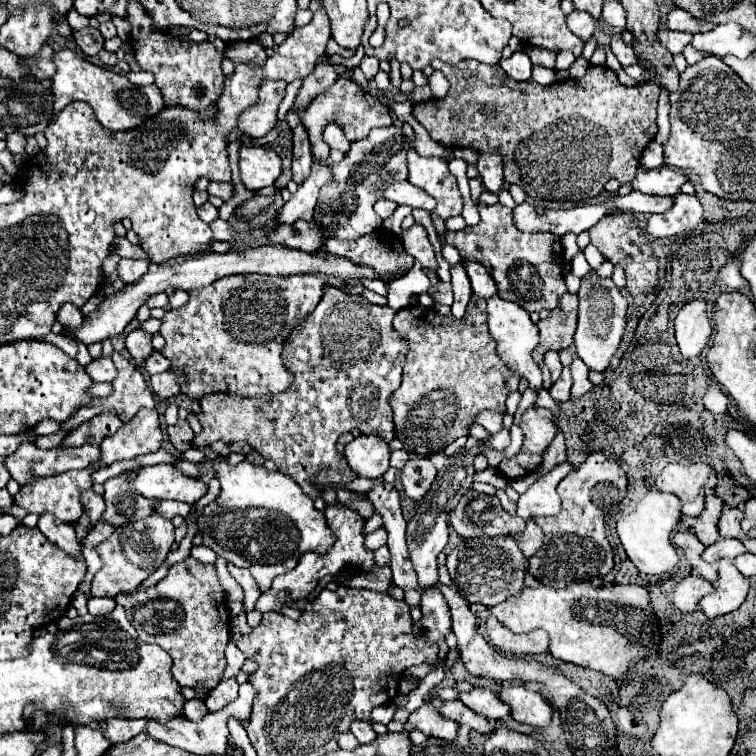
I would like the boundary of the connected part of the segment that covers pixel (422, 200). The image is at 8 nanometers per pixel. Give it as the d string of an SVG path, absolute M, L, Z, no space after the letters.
M395 181L395 185L389 185L383 193L385 199L395 201L399 205L409 205L409 207L421 207L425 211L431 211L435 207L435 199L423 193L423 189L413 187L409 181Z

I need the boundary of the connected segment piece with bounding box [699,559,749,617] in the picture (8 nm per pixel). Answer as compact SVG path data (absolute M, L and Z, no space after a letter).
M729 559L719 561L717 573L719 579L715 583L715 593L699 601L699 607L707 617L719 617L735 611L745 601L749 591L749 579L737 571L733 561Z

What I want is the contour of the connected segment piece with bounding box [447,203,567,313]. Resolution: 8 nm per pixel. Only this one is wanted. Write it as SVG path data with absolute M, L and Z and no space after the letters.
M499 203L489 207L481 205L479 213L481 221L475 227L465 227L463 231L447 231L447 243L459 249L463 259L479 261L489 267L501 299L513 301L529 313L555 309L559 297L567 291L563 281L565 259L561 257L561 237L555 233L525 233L517 229L513 223L513 211Z

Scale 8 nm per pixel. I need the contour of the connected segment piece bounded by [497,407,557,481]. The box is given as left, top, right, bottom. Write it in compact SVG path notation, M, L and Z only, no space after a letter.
M533 407L523 413L519 427L523 429L523 435L525 435L521 451L511 459L501 461L497 467L511 481L525 477L541 463L543 451L549 447L549 443L557 433L555 423L549 417L541 417Z

